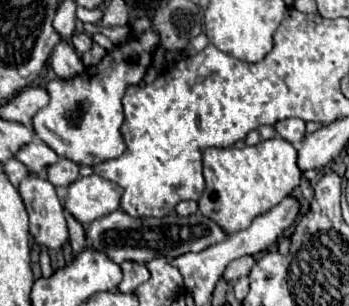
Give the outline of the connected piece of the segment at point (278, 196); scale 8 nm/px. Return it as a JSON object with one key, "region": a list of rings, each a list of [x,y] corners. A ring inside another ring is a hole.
{"region":[[[279,136],[245,148],[209,148],[203,154],[203,174],[207,188],[199,200],[199,210],[227,234],[247,228],[255,216],[265,214],[289,196],[303,178],[297,166],[297,150]]]}

